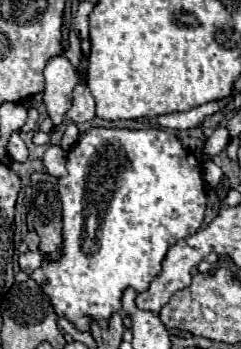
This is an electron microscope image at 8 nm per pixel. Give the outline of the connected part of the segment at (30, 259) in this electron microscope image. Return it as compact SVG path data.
M27 251L27 253L19 255L19 265L25 273L35 271L41 265L41 261L43 261L43 255L39 251Z

